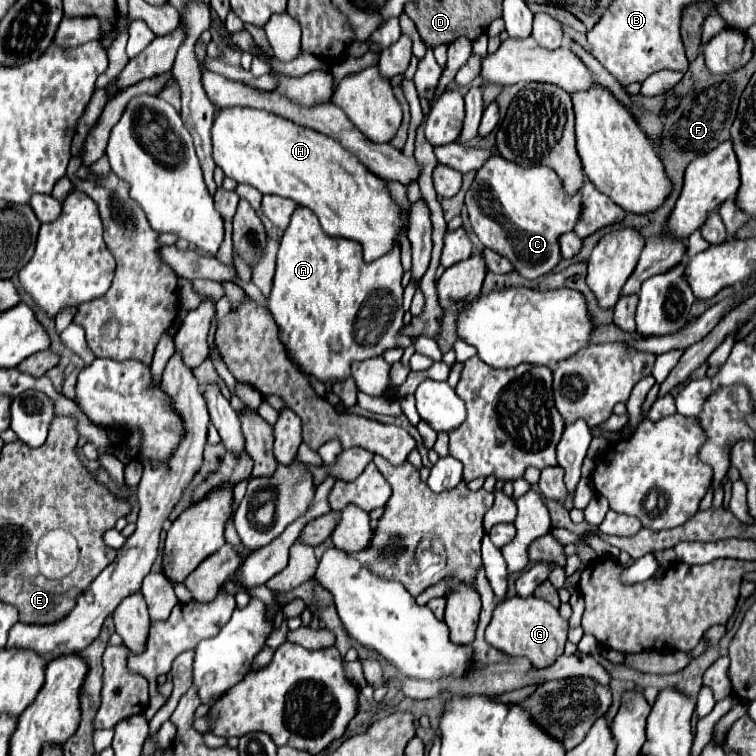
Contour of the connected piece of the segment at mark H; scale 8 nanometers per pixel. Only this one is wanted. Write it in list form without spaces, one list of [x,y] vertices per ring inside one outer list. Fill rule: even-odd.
[[[227,108],[215,114],[211,128],[213,160],[225,172],[225,176],[239,184],[249,184],[261,194],[275,194],[291,198],[293,202],[309,208],[321,222],[323,230],[333,238],[355,240],[363,246],[363,260],[373,262],[393,250],[393,244],[401,244],[401,236],[409,226],[409,218],[403,216],[403,208],[391,198],[387,182],[375,178],[357,156],[349,154],[339,142],[319,134],[317,130],[295,126],[291,120],[267,114],[265,110],[251,108]]]

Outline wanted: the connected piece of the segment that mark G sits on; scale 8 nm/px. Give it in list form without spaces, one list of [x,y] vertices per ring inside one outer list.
[[[515,596],[497,604],[493,620],[487,626],[485,640],[503,654],[525,656],[531,660],[535,668],[547,668],[563,654],[563,646],[567,642],[567,628],[569,628],[567,620],[563,620],[557,608],[553,608],[547,600],[535,596],[531,598]]]

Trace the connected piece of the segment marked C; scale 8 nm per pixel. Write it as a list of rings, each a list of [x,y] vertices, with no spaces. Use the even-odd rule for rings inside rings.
[[[499,154],[477,172],[473,186],[465,194],[465,206],[483,246],[509,258],[513,268],[527,280],[549,274],[561,262],[559,238],[575,228],[583,210],[581,190],[569,196],[555,170],[535,166],[533,172],[527,172]]]

